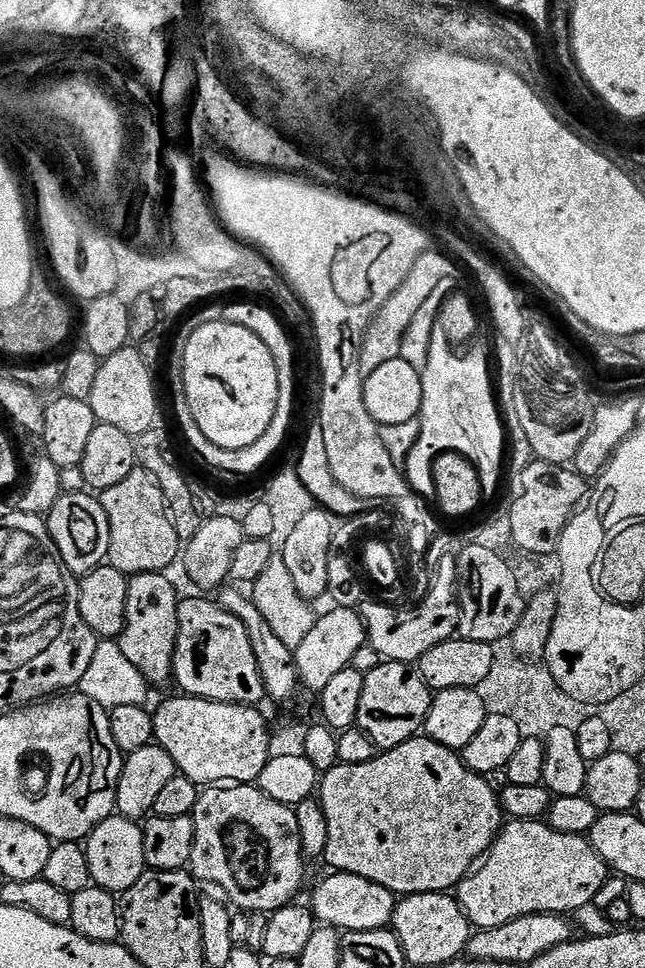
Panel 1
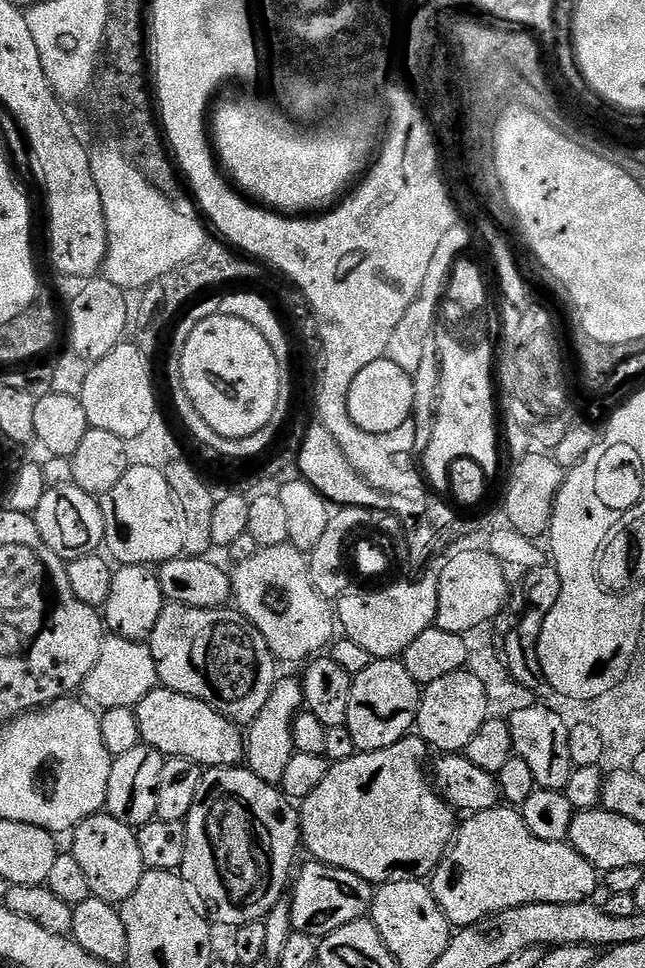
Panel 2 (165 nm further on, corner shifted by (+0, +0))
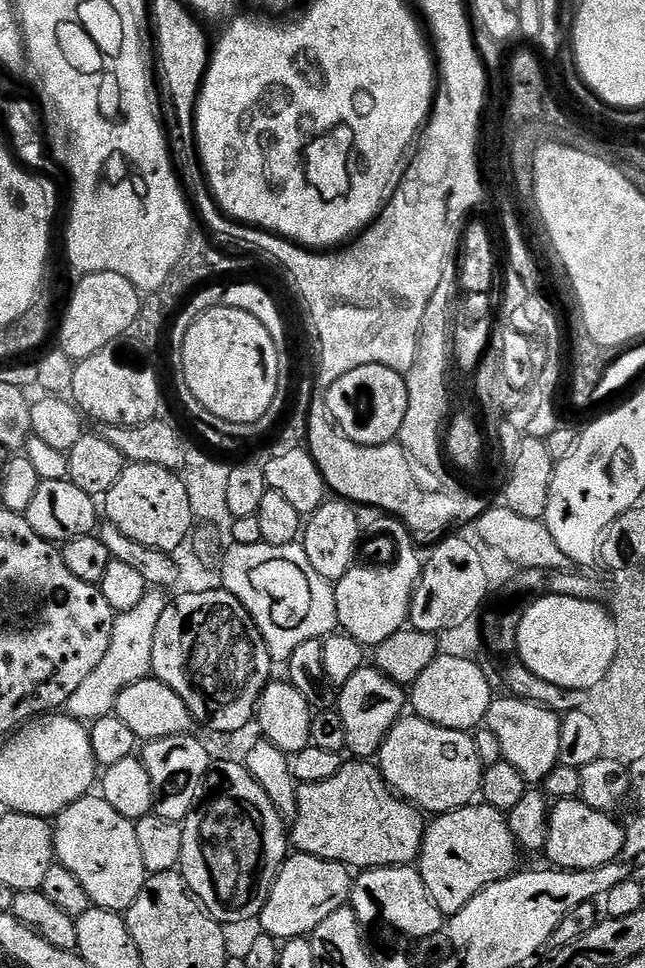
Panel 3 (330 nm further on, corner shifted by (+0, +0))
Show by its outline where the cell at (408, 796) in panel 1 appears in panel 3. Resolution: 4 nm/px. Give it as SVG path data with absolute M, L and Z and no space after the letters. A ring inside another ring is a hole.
M346 762L338 774L334 774L334 778L326 778L326 782L299 785L298 814L290 828L290 840L296 852L347 864L352 870L402 868L415 865L420 859L426 827L423 818L421 809L393 793L375 763Z

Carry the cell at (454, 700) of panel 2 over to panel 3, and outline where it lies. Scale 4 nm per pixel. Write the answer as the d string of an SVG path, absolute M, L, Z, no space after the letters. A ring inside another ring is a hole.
M437 655L437 658L434 662L430 662L430 666L426 666L426 670L422 670L422 674L418 674L418 678L416 681L410 685L410 708L415 715L422 717L426 722L430 722L434 726L442 726L446 730L458 730L459 732L467 732L471 733L473 730L479 729L481 725L484 724L484 719L486 718L486 714L490 710L490 706L492 705L494 699L494 693L492 693L492 684L488 681L488 676L483 672L482 669L477 665L477 661L467 660L466 658L454 658L448 657L444 655Z

